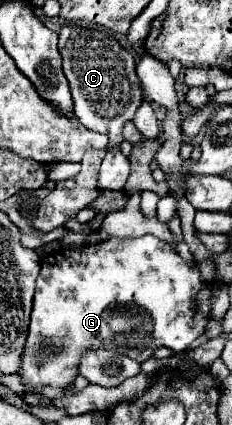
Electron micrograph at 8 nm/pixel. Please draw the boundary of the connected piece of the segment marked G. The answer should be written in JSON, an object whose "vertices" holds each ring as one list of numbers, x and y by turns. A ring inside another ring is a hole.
{"vertices":[[153,235,99,241,75,249,61,249,43,257,33,297,29,333,21,355,21,367,17,371,25,393,35,393,41,387,65,389,65,385,75,381,79,375,81,353,93,349,113,349,139,361,149,359,159,347,169,347,175,353,185,351,205,331,211,311,209,297,211,291,199,279,199,269,187,267,169,243]]}

